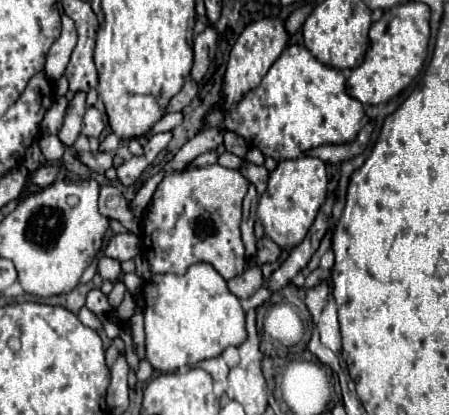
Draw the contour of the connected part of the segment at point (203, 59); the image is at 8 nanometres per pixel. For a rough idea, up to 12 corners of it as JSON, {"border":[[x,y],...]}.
{"border":[[212,27],[194,39],[192,81],[200,81],[216,51]]}

